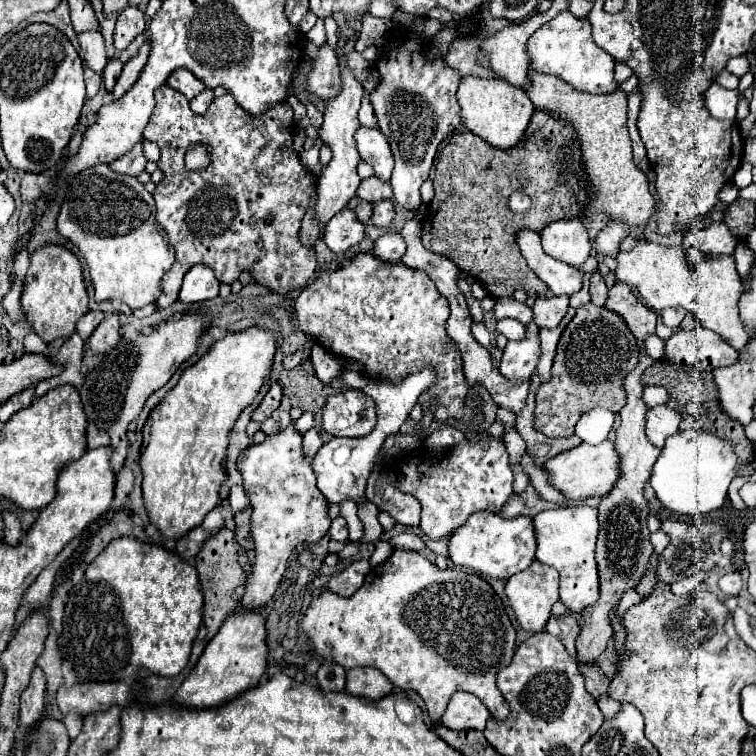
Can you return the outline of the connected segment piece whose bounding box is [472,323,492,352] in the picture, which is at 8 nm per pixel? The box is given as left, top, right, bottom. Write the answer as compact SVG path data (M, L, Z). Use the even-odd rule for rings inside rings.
M474 323L472 325L472 333L480 341L480 345L484 345L484 348L488 349L489 352L492 351L490 333L488 333L488 329L482 323Z

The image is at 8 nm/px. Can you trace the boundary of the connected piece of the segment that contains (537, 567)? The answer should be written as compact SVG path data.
M532 561L528 569L524 569L522 573L516 573L514 577L508 579L506 583L506 595L510 601L510 607L516 613L516 619L520 623L520 627L528 633L540 633L544 631L548 619L550 619L550 611L552 605L558 601L558 571L550 565L544 565L540 561Z

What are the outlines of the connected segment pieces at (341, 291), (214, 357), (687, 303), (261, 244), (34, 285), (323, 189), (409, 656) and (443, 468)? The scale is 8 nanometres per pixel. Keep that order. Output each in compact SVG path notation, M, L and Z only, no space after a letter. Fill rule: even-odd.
M372 253L354 255L344 267L326 279L316 279L296 299L296 317L300 329L312 335L326 351L344 359L356 359L366 365L372 379L402 381L402 377L430 365L436 369L436 383L422 393L420 403L426 409L438 397L436 421L448 419L482 421L480 409L470 409L466 397L470 387L464 381L462 357L458 347L446 337L446 319L450 315L448 301L438 293L434 281L404 263L384 263Z
M250 327L240 333L226 333L226 337L216 341L198 363L184 369L178 385L174 385L174 389L152 409L150 437L144 443L140 455L140 469L144 475L142 497L150 523L166 541L184 537L204 521L206 513L218 505L218 489L226 479L226 473L222 471L222 459L226 457L228 435L242 409L254 401L260 387L264 385L264 379L270 375L274 353L276 339L266 329Z
M640 241L632 251L618 254L615 277L636 289L650 309L664 311L666 307L682 307L690 311L702 327L722 335L736 351L744 349L748 337L742 329L736 305L742 283L732 255L710 255L698 267L690 267L688 253L682 245L666 247L660 243Z
M162 85L154 95L156 109L144 129L144 139L154 139L162 149L158 169L164 173L164 179L156 185L154 191L156 219L166 229L168 239L176 249L176 261L166 277L162 277L164 295L158 305L170 307L174 301L178 301L182 277L196 263L212 267L218 281L222 283L232 283L242 271L250 271L256 283L262 283L276 293L288 293L306 285L316 269L316 255L298 241L298 231L306 215L306 207L310 205L310 197L316 189L316 177L302 167L298 153L293 149L296 122L290 105L278 105L262 117L250 117L234 103L234 97L226 93L216 97L204 115L196 115L190 109L188 99L168 85ZM198 141L210 149L212 165L210 169L190 173L184 167L184 153L192 143ZM266 217L272 217L272 221L266 223Z
M48 243L32 253L30 267L24 277L22 309L26 311L32 329L46 343L58 337L66 339L70 333L74 333L78 319L88 311L88 291L84 285L82 265L70 249L56 243Z
M338 47L336 49L338 63L340 63L342 85L340 85L340 91L338 91L336 97L326 99L324 123L322 123L320 131L318 131L322 143L332 149L332 159L330 159L328 165L322 167L322 175L318 177L318 189L316 189L318 197L316 197L316 207L314 207L314 219L320 225L326 225L334 217L334 213L338 213L338 209L346 207L346 203L354 197L354 193L356 193L356 189L360 185L360 177L356 173L356 165L360 161L360 155L358 155L358 149L354 145L354 133L360 127L356 113L360 109L360 101L366 95L366 91L364 91L362 83L354 77L354 71L344 65L344 57L348 55L344 49L348 49L348 47Z
M394 549L382 567L376 567L366 575L364 585L352 597L340 597L328 589L314 597L302 619L302 631L308 637L314 657L332 659L342 665L344 671L374 667L382 671L394 687L416 691L424 699L434 723L444 715L446 703L456 691L476 695L498 721L508 717L508 705L496 687L496 673L506 667L514 655L516 631L500 597L480 575L462 569L438 569L416 551Z
M488 435L466 439L442 453L416 451L408 455L400 465L394 465L392 471L396 475L398 489L420 501L420 529L434 541L448 537L468 519L468 515L476 511L498 513L512 497L514 473L510 467L506 445L502 439L494 439Z

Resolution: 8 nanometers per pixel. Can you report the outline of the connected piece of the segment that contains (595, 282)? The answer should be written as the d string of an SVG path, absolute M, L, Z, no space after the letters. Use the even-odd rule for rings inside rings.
M596 271L590 277L590 295L592 295L592 303L594 305L604 305L608 299L608 287L604 283L604 277L600 271Z

